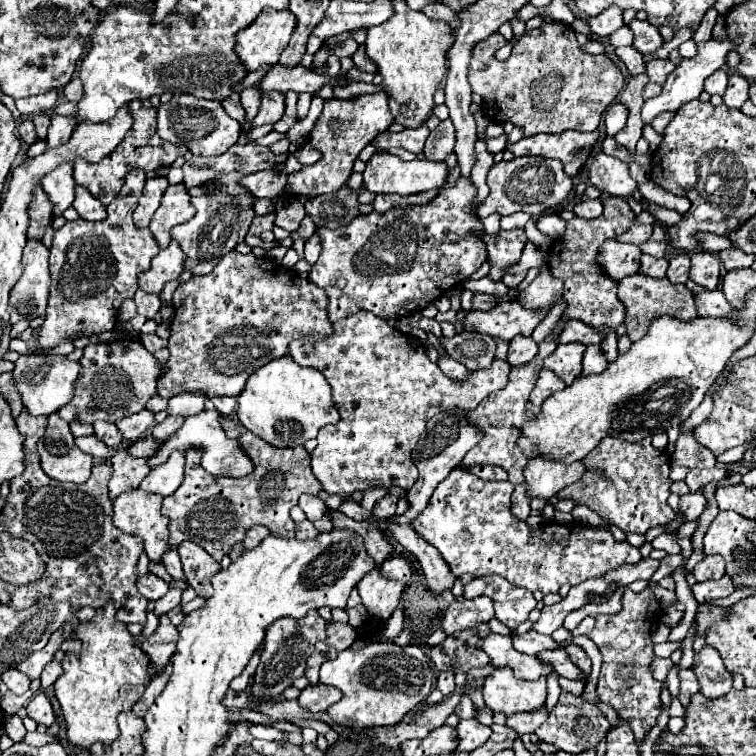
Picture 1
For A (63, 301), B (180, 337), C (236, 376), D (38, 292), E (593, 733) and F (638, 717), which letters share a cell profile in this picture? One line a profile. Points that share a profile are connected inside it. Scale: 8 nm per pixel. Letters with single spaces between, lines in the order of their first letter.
A
B C
D
E
F

